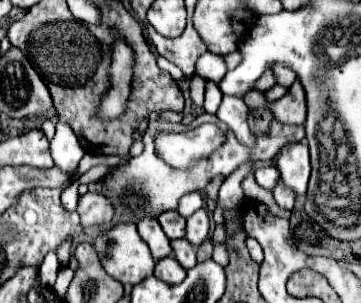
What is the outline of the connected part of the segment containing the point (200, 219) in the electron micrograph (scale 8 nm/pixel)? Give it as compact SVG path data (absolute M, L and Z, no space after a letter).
M201 208L197 212L193 212L189 218L187 218L187 240L193 244L193 246L199 246L205 242L205 238L209 236L209 216L207 216L207 210Z

